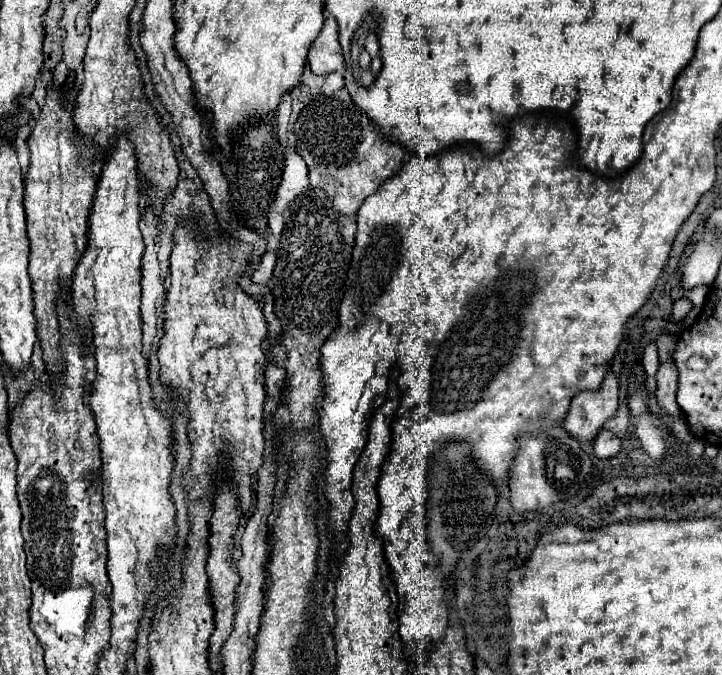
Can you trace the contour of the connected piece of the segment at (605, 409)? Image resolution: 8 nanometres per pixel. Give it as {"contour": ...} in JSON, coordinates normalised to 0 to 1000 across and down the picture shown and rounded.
{"contour":[[[842,551],[828,581],[801,581],[781,622],[781,637],[801,655],[820,655],[834,628],[853,613],[856,560]]]}

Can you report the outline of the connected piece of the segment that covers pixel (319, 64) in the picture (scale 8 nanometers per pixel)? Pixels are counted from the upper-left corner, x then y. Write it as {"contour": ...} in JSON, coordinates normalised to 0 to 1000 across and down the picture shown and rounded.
{"contour":[[[454,24],[449,30],[443,53],[435,59],[435,65],[429,71],[427,95],[429,95],[429,104],[440,113],[452,113],[457,107],[476,101],[474,71],[471,71],[471,62],[468,62],[463,24]]]}

